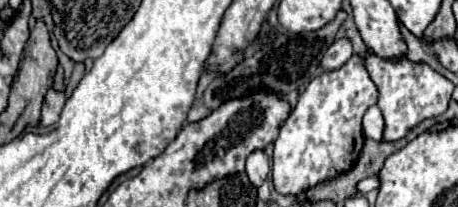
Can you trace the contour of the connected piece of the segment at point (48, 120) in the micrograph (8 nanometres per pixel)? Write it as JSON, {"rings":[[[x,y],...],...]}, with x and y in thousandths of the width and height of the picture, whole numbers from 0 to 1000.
{"rings":[[[107,430],[103,440],[103,469],[98,469],[98,488],[94,488],[94,546],[90,546],[90,604],[94,614],[111,614],[111,604],[120,604],[124,585],[129,585],[129,556],[133,556],[133,527],[138,527],[138,507],[142,507],[142,459],[129,440],[116,440],[116,430]]]}

